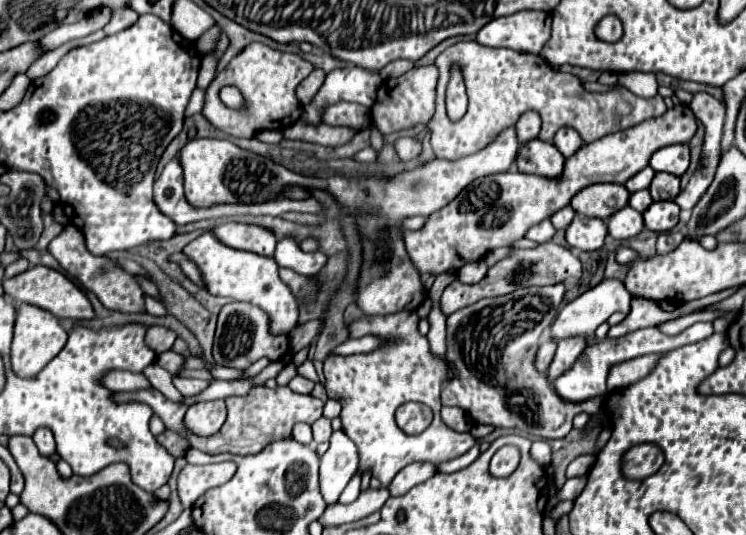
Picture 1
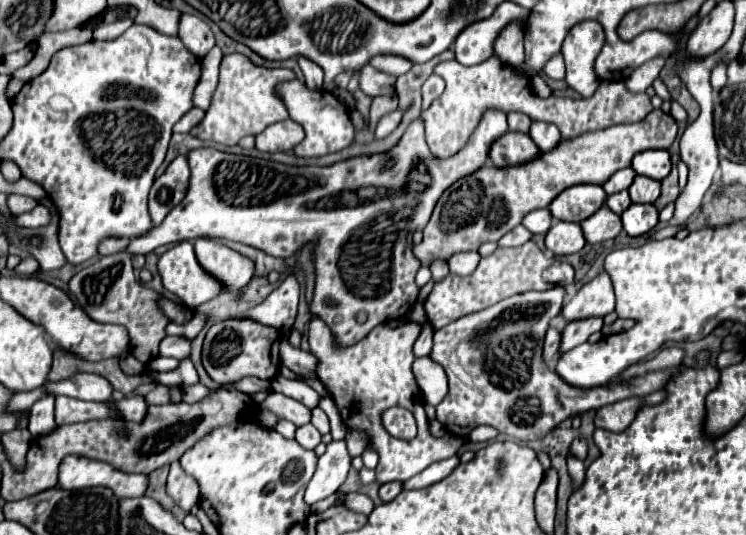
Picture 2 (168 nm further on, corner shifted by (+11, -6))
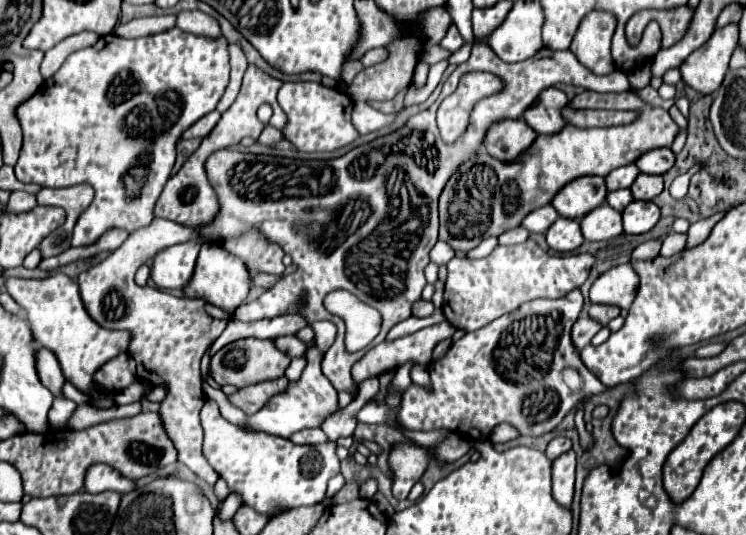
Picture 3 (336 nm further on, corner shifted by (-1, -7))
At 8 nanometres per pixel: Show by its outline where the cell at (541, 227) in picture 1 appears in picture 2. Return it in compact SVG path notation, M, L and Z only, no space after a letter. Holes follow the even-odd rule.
M516 226L514 230L510 230L508 234L504 234L498 240L498 246L520 246L520 244L528 242L530 238L532 238L532 234L524 226Z

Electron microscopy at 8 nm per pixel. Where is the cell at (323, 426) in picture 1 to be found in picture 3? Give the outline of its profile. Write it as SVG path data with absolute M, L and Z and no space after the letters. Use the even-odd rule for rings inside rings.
M314 427L314 429L302 429L298 433L294 433L290 437L294 443L298 445L304 445L304 443L328 443L330 439L324 437L324 431L320 427Z

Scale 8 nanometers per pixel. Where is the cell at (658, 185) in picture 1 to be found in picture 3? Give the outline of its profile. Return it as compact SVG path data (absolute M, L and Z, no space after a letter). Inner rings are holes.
M640 173L636 177L636 181L630 187L634 199L638 201L652 201L654 197L658 197L664 191L664 179L660 175L644 175Z

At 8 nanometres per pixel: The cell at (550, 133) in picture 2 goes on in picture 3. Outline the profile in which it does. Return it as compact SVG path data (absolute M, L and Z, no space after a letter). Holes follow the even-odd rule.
M548 87L548 89L544 89L540 93L540 101L524 113L524 119L538 135L560 133L562 127L566 125L562 121L560 109L566 103L568 103L568 99L566 99L566 95L560 89Z

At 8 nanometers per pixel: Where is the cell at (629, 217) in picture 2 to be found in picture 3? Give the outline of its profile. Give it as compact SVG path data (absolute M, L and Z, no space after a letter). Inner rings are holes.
M632 201L622 217L626 233L648 233L660 221L660 207L654 201Z

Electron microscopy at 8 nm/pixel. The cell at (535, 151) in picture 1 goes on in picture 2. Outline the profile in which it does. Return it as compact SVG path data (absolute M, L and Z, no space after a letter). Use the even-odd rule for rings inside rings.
M506 132L498 140L494 140L494 144L490 146L488 158L492 160L494 166L502 168L502 166L524 164L524 162L536 158L538 152L540 150L536 148L536 144L532 142L532 138L528 134Z

